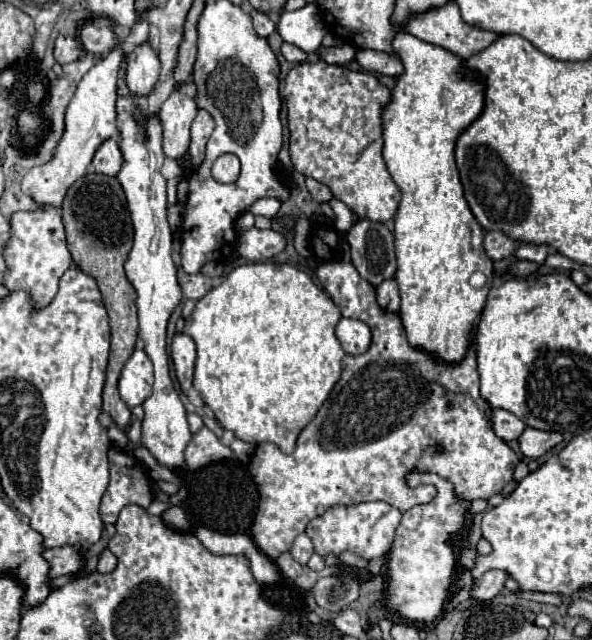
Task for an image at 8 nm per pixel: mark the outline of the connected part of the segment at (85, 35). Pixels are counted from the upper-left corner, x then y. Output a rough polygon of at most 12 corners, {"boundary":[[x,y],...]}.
{"boundary":[[107,18],[81,24],[79,42],[99,62],[117,46]]}

